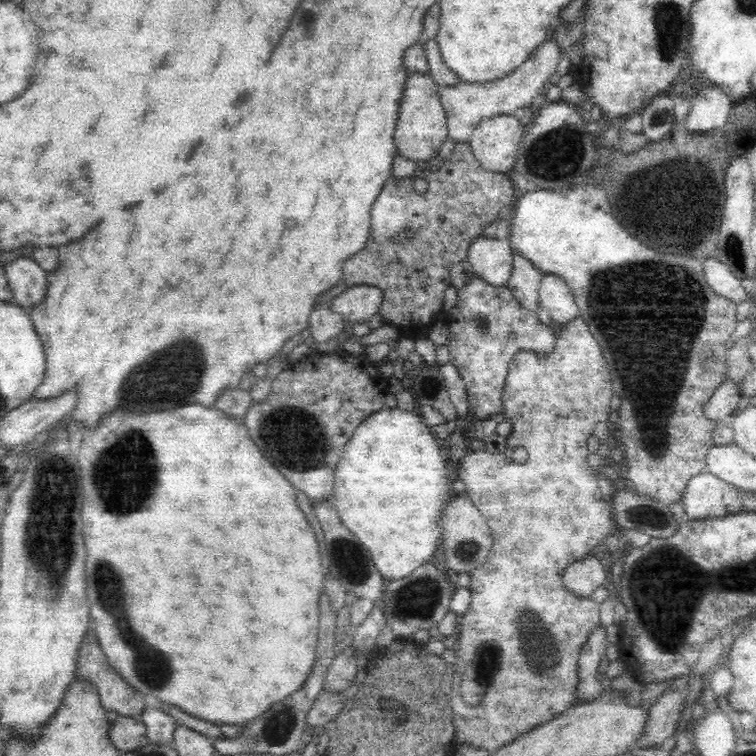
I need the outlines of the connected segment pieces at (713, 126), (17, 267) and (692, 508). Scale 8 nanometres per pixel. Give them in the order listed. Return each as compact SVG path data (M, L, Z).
M706 86L694 96L683 129L692 136L706 135L726 126L732 104L721 87Z
M19 257L7 264L3 275L15 306L28 311L46 298L47 273L31 258Z
M699 472L685 482L680 503L689 519L722 516L726 512L738 512L738 506L741 506L738 499L740 501L743 495L723 480L707 472Z

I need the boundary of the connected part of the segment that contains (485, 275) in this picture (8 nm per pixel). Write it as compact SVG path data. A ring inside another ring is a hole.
M475 238L467 251L467 258L472 263L476 275L494 288L504 288L514 270L514 254L507 246L507 239Z

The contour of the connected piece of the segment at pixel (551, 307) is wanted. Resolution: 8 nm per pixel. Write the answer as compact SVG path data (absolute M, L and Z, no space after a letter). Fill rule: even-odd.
M554 274L541 276L539 305L548 312L552 326L560 328L579 318L579 308L565 280Z

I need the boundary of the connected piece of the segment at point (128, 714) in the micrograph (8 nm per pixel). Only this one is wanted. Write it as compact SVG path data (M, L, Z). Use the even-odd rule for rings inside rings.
M89 628L84 636L81 648L76 656L74 671L75 681L80 684L89 684L93 688L95 694L97 694L99 707L104 712L116 712L118 717L122 716L128 720L141 720L142 713L149 706L150 700L118 678L118 675L107 663L92 628Z

